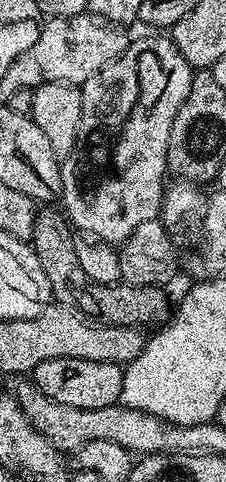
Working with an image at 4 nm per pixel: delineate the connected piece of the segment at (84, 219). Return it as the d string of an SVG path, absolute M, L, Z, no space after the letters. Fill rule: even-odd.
M149 33L146 39L132 40L131 46L139 57L139 97L135 109L126 117L125 139L117 147L117 171L125 183L105 183L101 195L87 206L75 211L76 226L90 231L90 236L110 245L120 245L126 237L135 233L143 221L158 218L161 213L163 192L167 186L167 149L175 117L191 93L194 68L179 53L172 38L161 33Z

